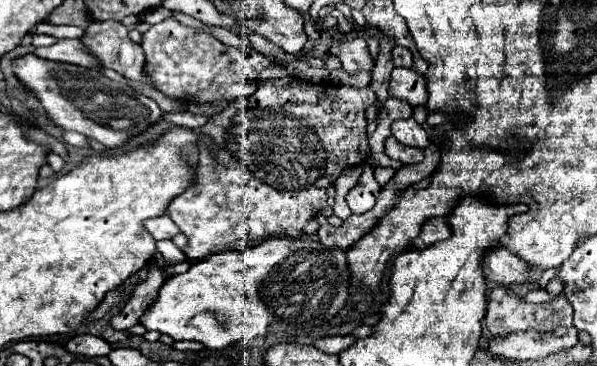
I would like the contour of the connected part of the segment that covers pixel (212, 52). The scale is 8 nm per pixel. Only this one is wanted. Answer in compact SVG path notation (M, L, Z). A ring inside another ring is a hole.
M164 19L152 25L142 35L142 49L146 55L144 73L152 85L168 99L184 103L214 103L218 99L250 97L258 89L258 73L270 65L270 59L258 51L242 51L220 43L214 35Z

